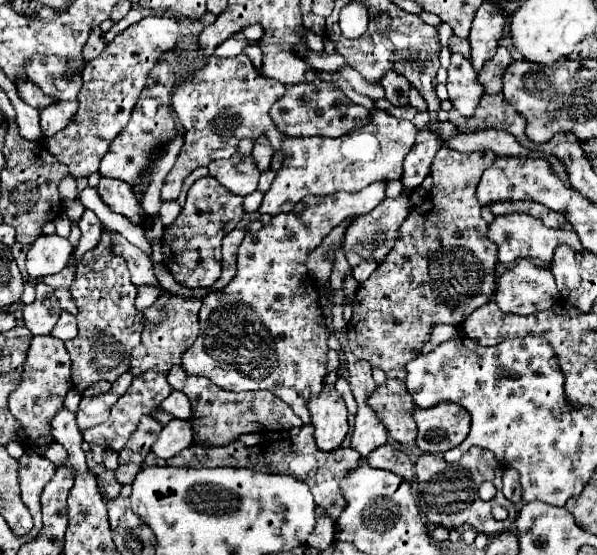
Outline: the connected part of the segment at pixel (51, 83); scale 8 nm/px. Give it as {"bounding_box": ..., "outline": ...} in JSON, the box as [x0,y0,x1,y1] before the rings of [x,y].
{"bounding_box":[27,57,81,101],"outline":[[[33,57],[27,65],[27,77],[41,87],[41,91],[57,101],[75,101],[81,89],[81,77],[65,81],[61,73],[61,61],[57,57]]]}

